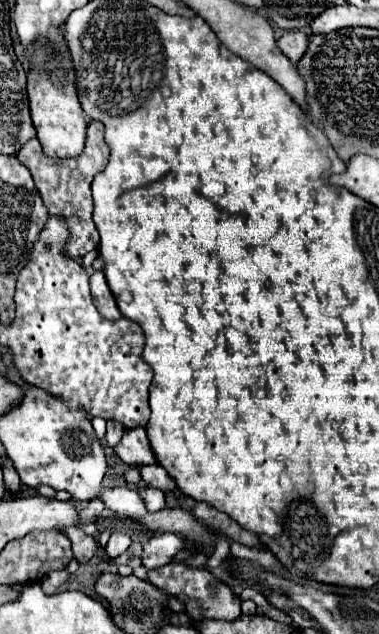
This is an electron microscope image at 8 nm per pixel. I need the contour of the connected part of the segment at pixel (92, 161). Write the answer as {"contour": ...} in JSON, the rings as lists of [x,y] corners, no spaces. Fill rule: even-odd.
{"contour":[[[89,120],[89,134],[87,134],[85,150],[77,158],[49,158],[43,154],[37,138],[29,140],[17,154],[21,164],[25,164],[31,170],[35,186],[43,198],[43,204],[49,208],[49,214],[63,216],[63,220],[67,222],[71,236],[63,252],[69,258],[81,258],[99,246],[99,232],[91,218],[93,216],[91,182],[93,182],[93,176],[101,172],[109,160],[109,146],[105,144],[103,134],[105,134],[103,124],[99,120]]]}

